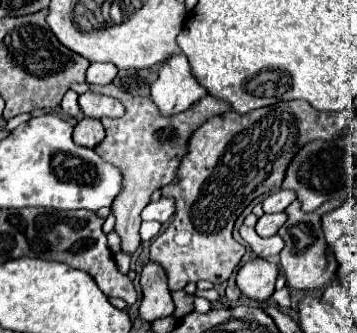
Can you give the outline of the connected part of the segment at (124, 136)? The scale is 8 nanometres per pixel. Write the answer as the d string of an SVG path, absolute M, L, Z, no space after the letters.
M91 84L89 90L117 98L125 106L123 118L101 120L106 135L103 144L99 144L95 152L103 156L103 160L109 160L109 164L115 164L123 172L123 192L119 192L111 210L117 218L115 230L121 236L121 248L133 254L135 248L141 244L139 214L147 206L149 196L175 178L175 168L179 164L179 158L187 152L187 138L193 134L193 130L197 130L209 116L223 114L229 106L213 96L205 96L199 102L195 102L187 112L163 118L163 116L157 116L157 108L149 98L131 96L123 92L121 88L117 88L115 84L107 84L107 86Z

